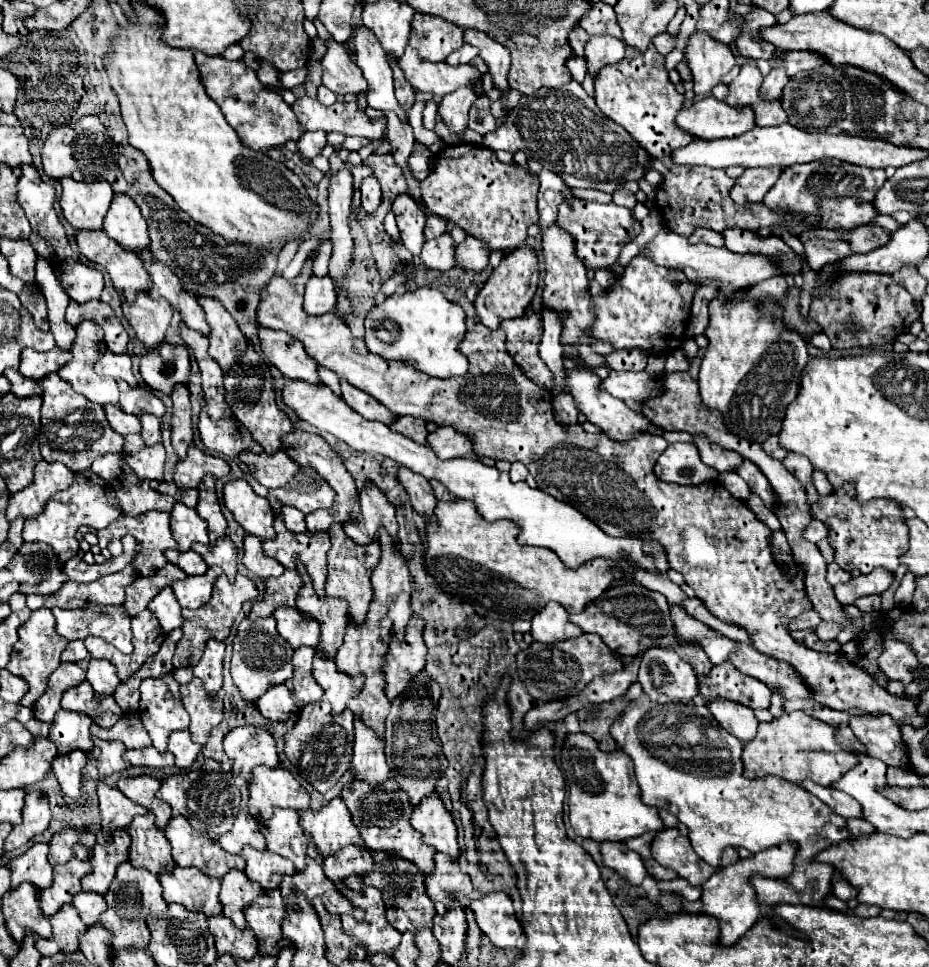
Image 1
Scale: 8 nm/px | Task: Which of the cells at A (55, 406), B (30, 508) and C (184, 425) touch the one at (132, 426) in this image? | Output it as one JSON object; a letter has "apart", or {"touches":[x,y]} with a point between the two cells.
{"A":{"touches":[109,425]},"B":"apart","C":"apart"}

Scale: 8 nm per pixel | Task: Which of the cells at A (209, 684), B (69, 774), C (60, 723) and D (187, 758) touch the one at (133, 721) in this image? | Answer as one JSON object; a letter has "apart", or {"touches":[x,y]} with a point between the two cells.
{"A":"apart","B":"apart","C":{"touches":[90,730]},"D":"apart"}

